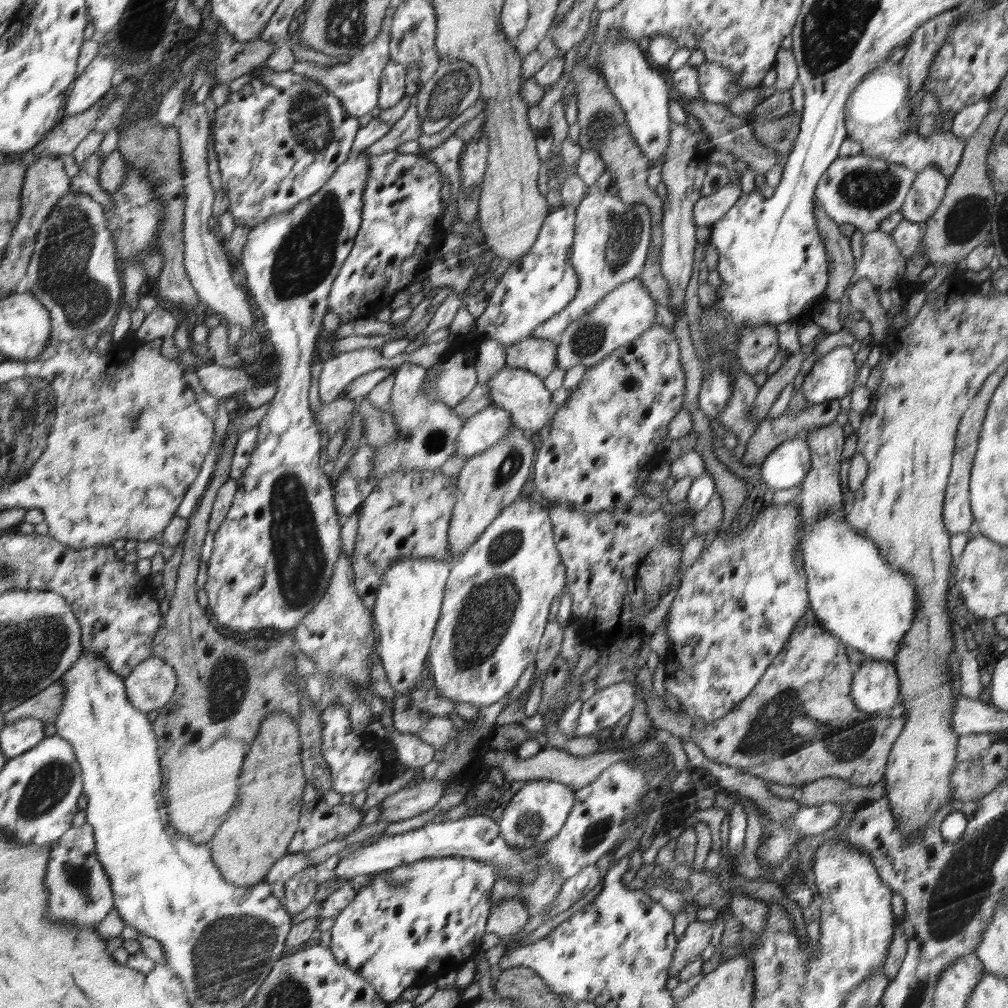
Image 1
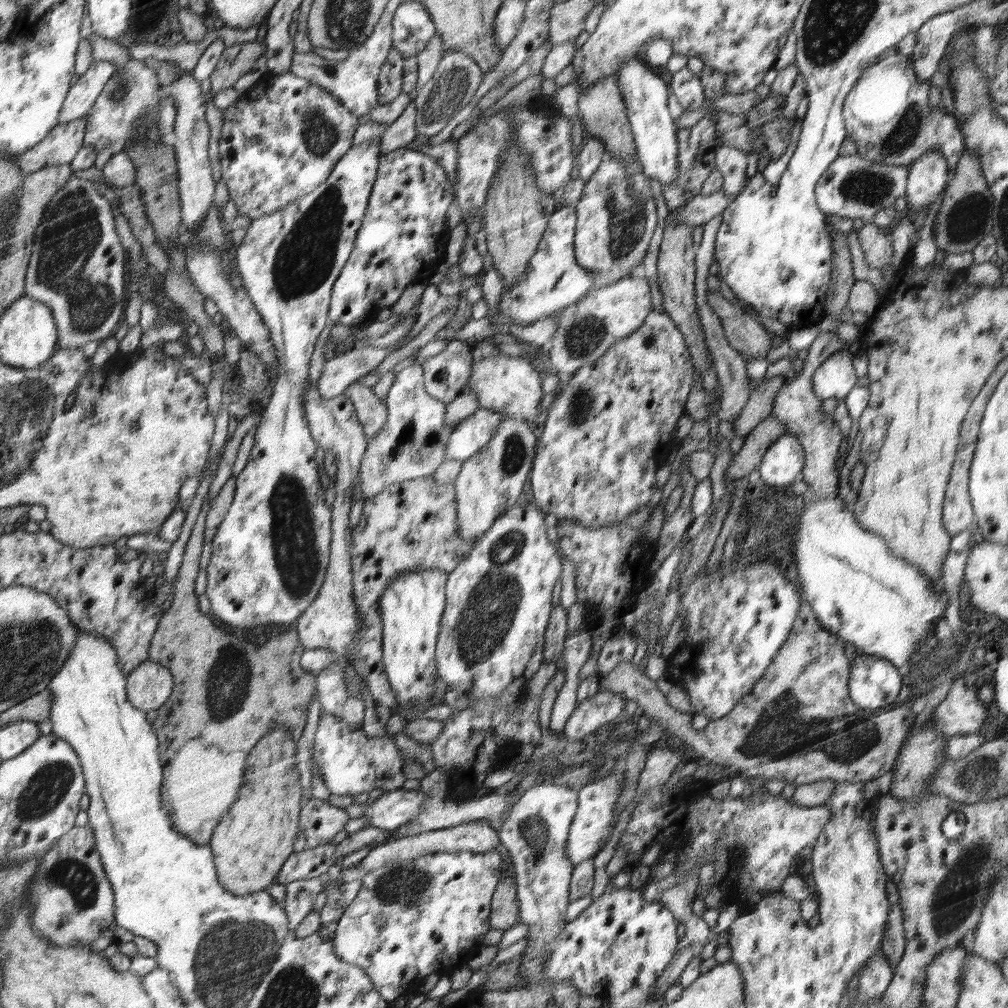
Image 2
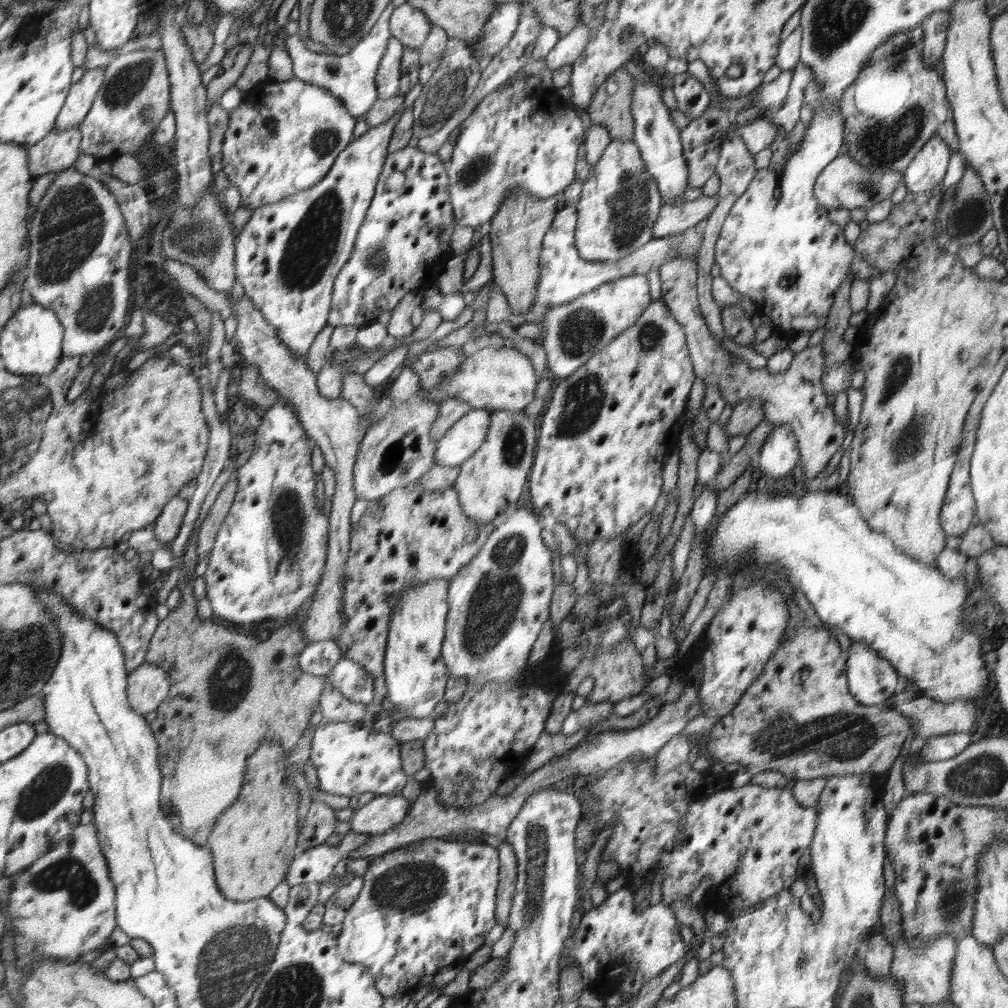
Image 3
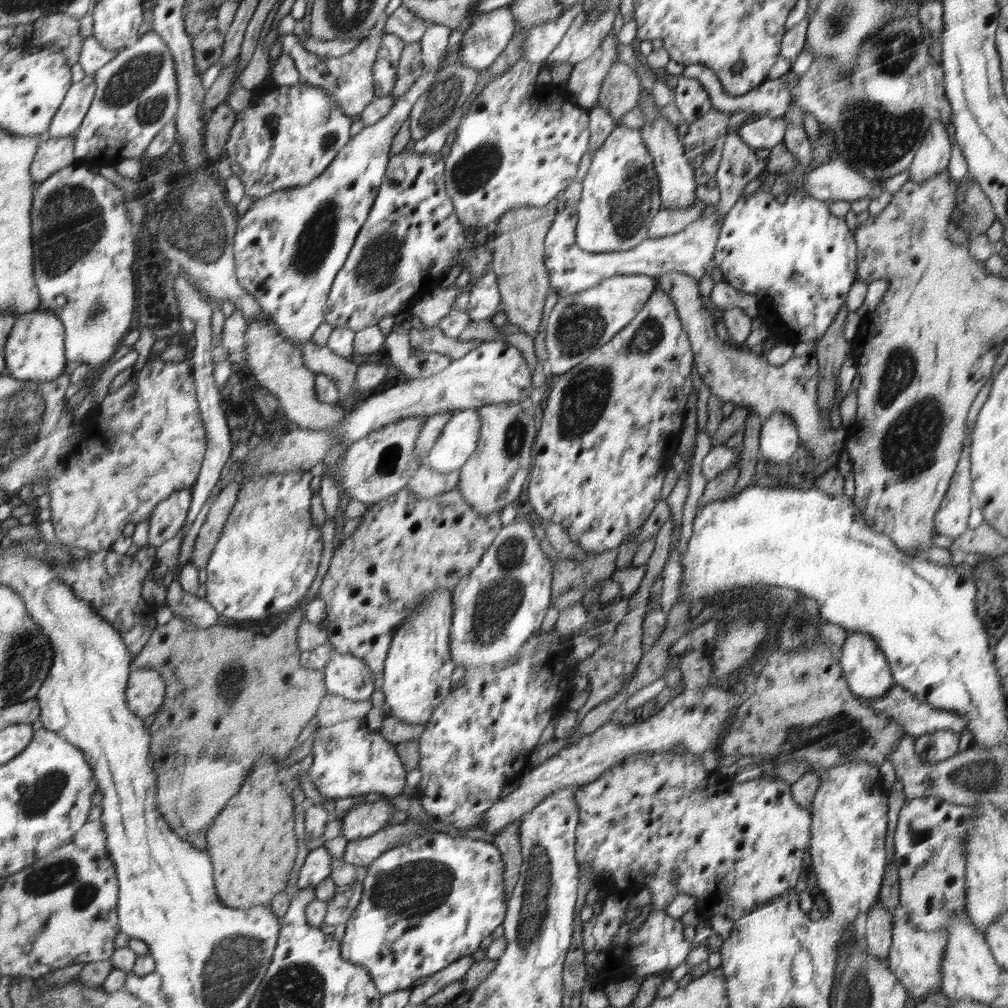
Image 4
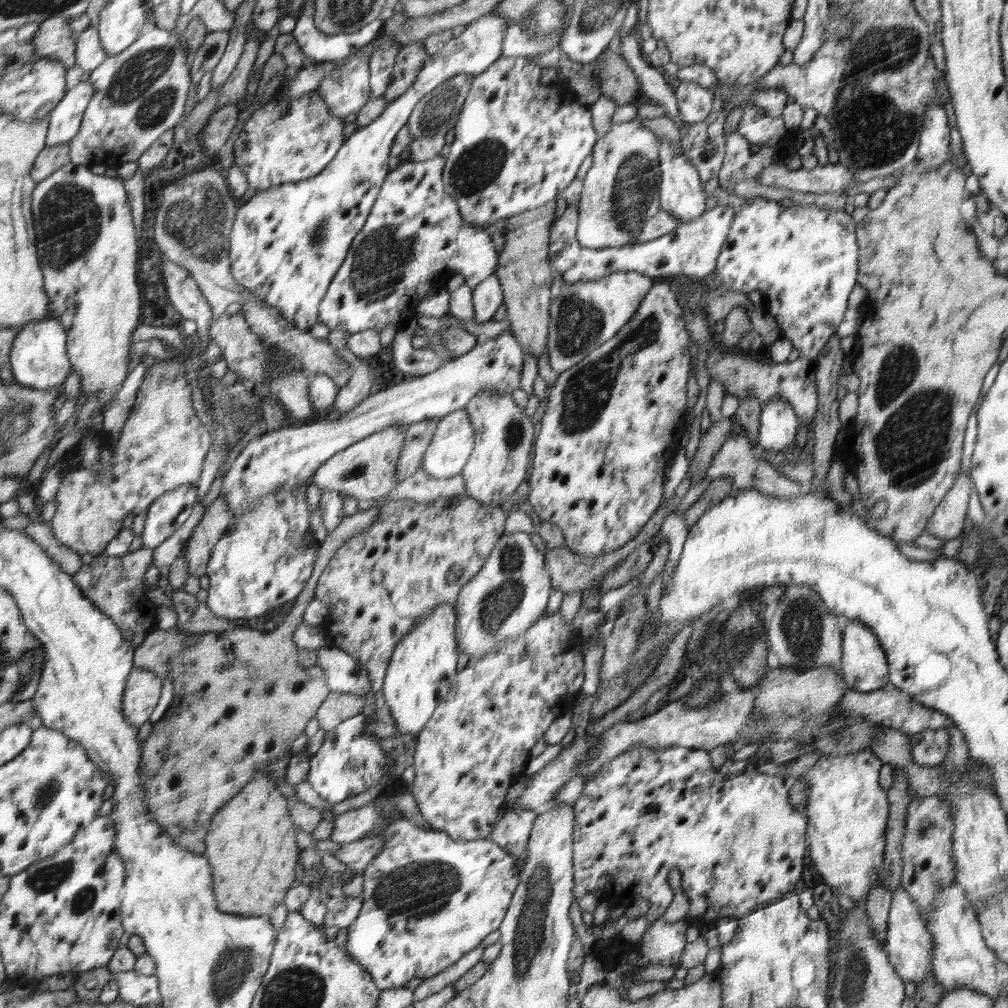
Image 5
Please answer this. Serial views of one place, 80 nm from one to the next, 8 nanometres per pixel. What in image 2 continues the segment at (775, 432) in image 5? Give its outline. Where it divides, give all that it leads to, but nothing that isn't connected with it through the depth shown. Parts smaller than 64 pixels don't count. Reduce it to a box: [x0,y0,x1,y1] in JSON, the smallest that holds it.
[757,432,804,490]

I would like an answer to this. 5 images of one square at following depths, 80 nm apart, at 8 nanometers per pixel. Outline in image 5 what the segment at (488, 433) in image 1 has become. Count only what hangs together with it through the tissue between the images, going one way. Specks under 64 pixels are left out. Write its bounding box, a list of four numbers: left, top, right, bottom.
[420,410,476,478]

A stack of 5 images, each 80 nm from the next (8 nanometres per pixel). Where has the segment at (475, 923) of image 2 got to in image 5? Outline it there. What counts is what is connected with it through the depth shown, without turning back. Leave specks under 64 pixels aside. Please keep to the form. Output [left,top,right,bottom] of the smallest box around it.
[345,797,528,990]

